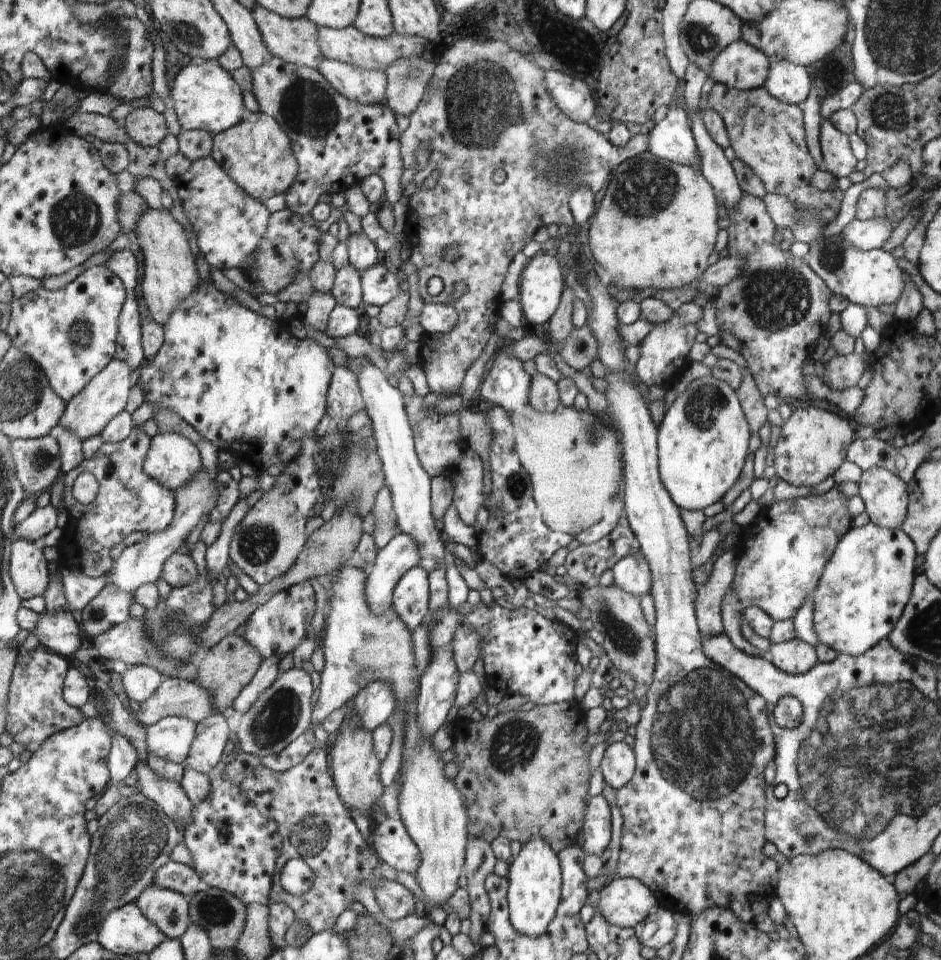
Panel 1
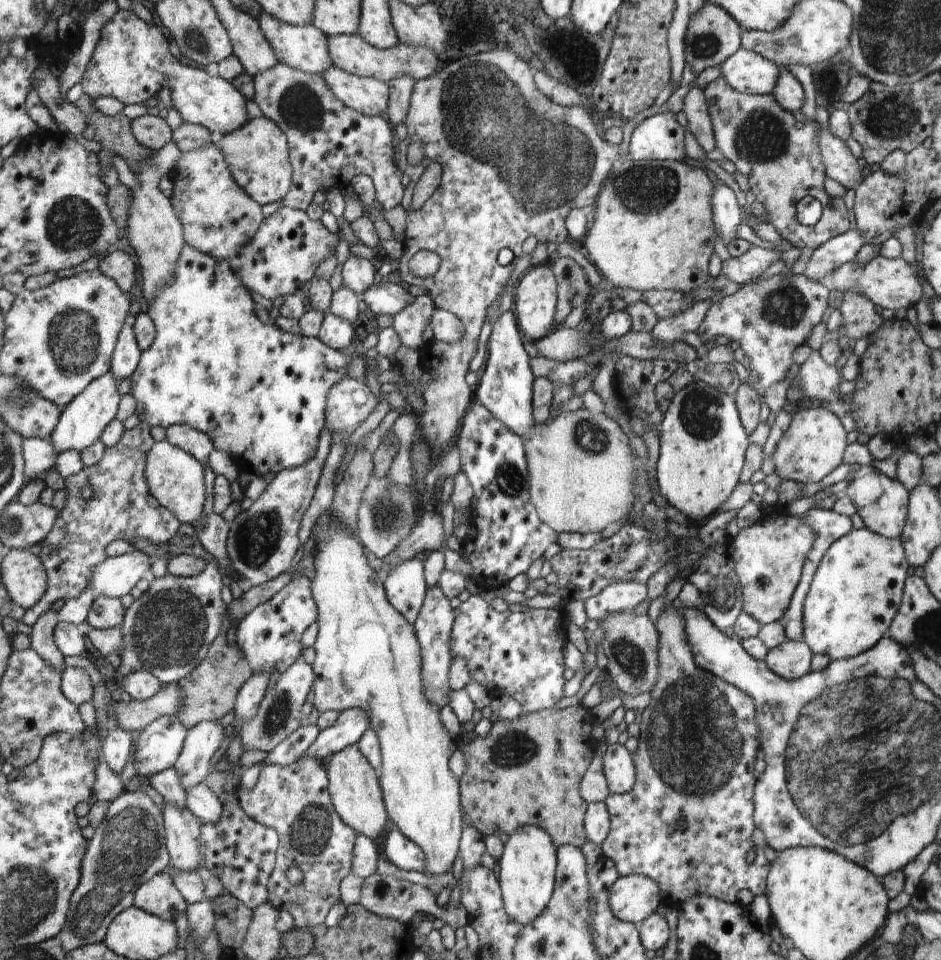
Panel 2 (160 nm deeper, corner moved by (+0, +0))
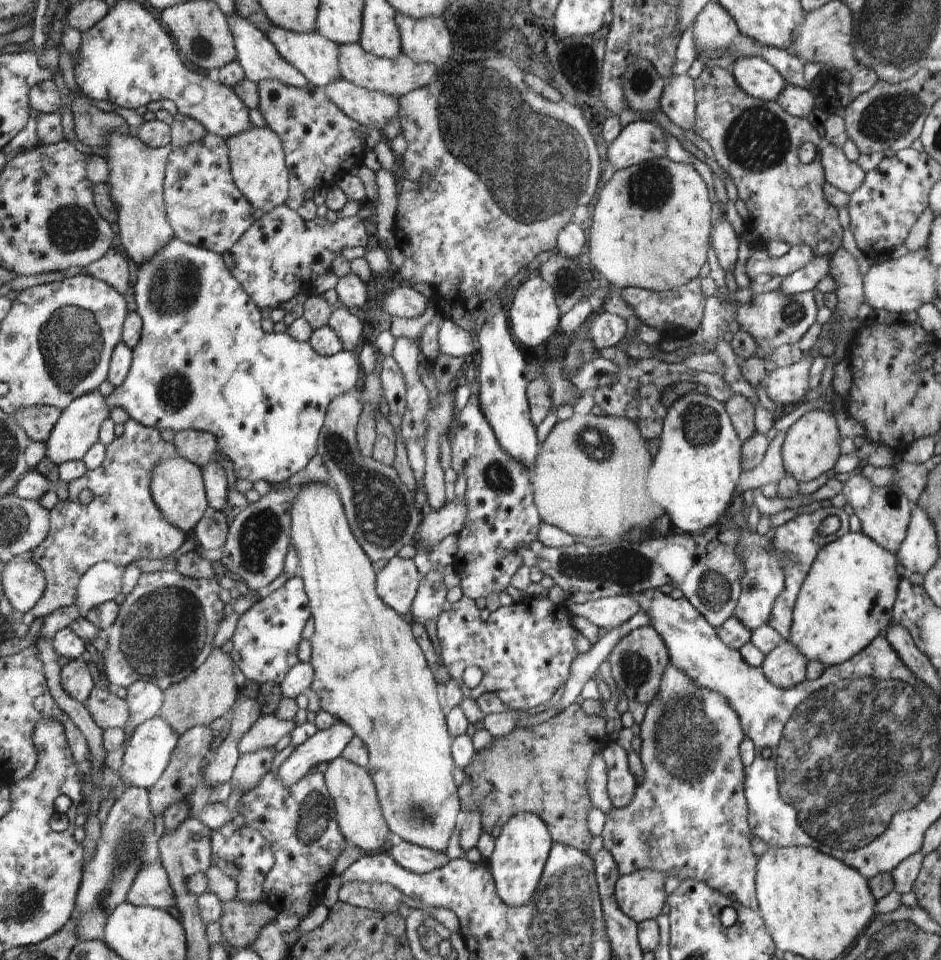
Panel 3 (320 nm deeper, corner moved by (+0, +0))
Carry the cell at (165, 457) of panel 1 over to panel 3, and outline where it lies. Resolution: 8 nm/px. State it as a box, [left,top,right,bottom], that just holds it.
[154,455,206,535]

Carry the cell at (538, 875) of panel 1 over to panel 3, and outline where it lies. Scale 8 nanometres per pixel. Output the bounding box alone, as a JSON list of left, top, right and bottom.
[490,812,553,906]

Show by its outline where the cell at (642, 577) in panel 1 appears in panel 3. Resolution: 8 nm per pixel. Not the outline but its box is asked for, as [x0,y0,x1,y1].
[566,595,640,629]

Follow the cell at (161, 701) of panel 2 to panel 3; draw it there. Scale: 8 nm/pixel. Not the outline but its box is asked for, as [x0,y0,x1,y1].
[85,684,130,732]

